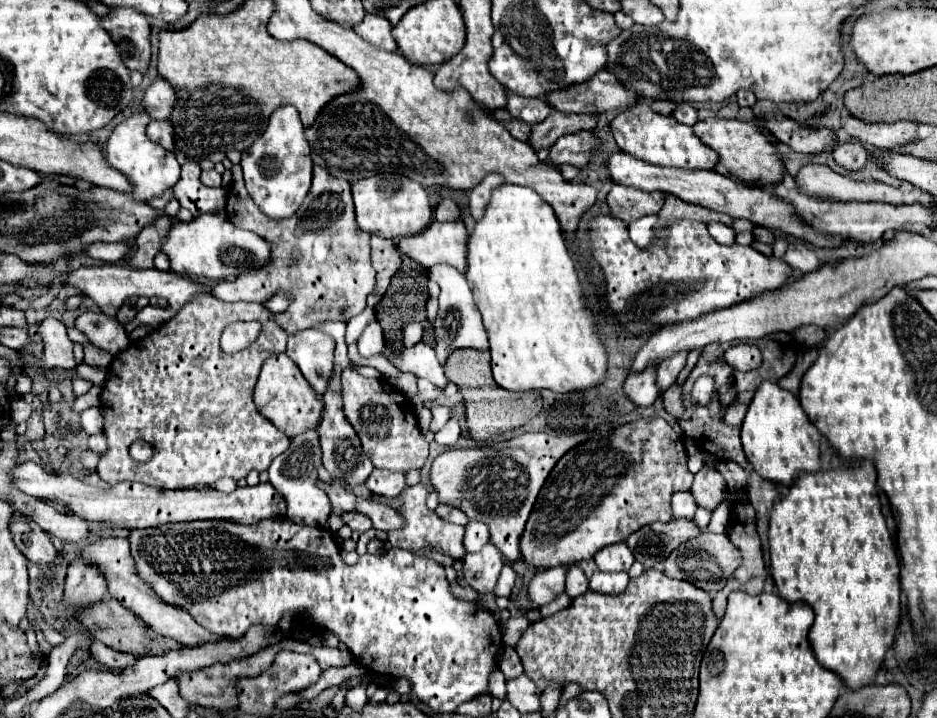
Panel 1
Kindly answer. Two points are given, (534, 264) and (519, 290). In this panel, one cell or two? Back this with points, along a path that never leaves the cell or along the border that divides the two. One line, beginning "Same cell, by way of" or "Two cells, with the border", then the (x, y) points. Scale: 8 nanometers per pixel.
Same cell, by way of (523, 277)

